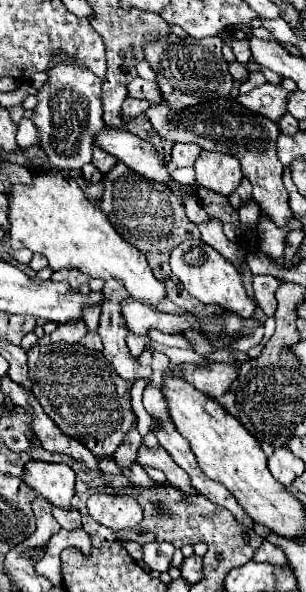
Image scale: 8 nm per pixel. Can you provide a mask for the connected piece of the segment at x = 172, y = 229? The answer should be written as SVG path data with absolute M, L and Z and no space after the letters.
M118 161L106 175L102 175L102 185L104 185L104 193L100 197L100 201L94 201L100 211L106 215L106 219L112 223L112 227L116 231L120 231L120 235L134 243L142 253L146 253L146 259L150 263L150 267L154 269L154 275L164 281L168 297L182 307L184 311L190 311L198 321L202 321L202 325L206 327L208 335L220 335L220 325L224 321L224 317L220 317L224 313L224 309L216 307L216 305L204 305L200 307L200 301L194 299L190 293L186 293L186 289L180 285L178 277L174 277L170 273L170 265L168 265L168 257L170 251L186 241L186 239L200 239L200 231L198 227L186 217L184 213L184 205L178 201L178 197L174 197L174 193L170 191L168 185L158 185L130 169L126 169L122 165L122 161Z

